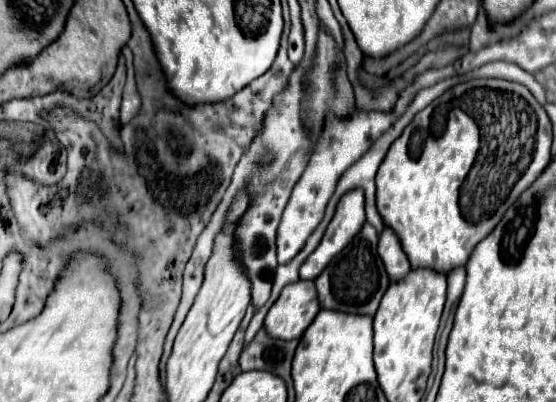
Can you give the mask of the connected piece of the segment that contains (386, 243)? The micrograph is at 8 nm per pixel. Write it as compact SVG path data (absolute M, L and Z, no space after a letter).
M386 227L384 233L380 235L378 241L378 251L380 251L380 259L388 271L388 279L390 281L400 281L410 273L410 263L408 257L404 255L400 241L396 235L392 235L392 231Z

